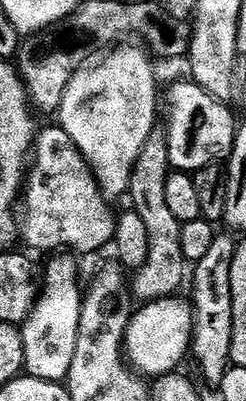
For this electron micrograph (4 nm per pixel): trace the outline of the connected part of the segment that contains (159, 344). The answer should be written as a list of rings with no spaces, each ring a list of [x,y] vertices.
[[[180,297],[153,299],[145,302],[144,307],[133,314],[128,326],[126,355],[131,366],[141,376],[159,377],[173,374],[176,367],[190,355],[192,336],[194,334],[194,308],[191,302],[180,300]]]

